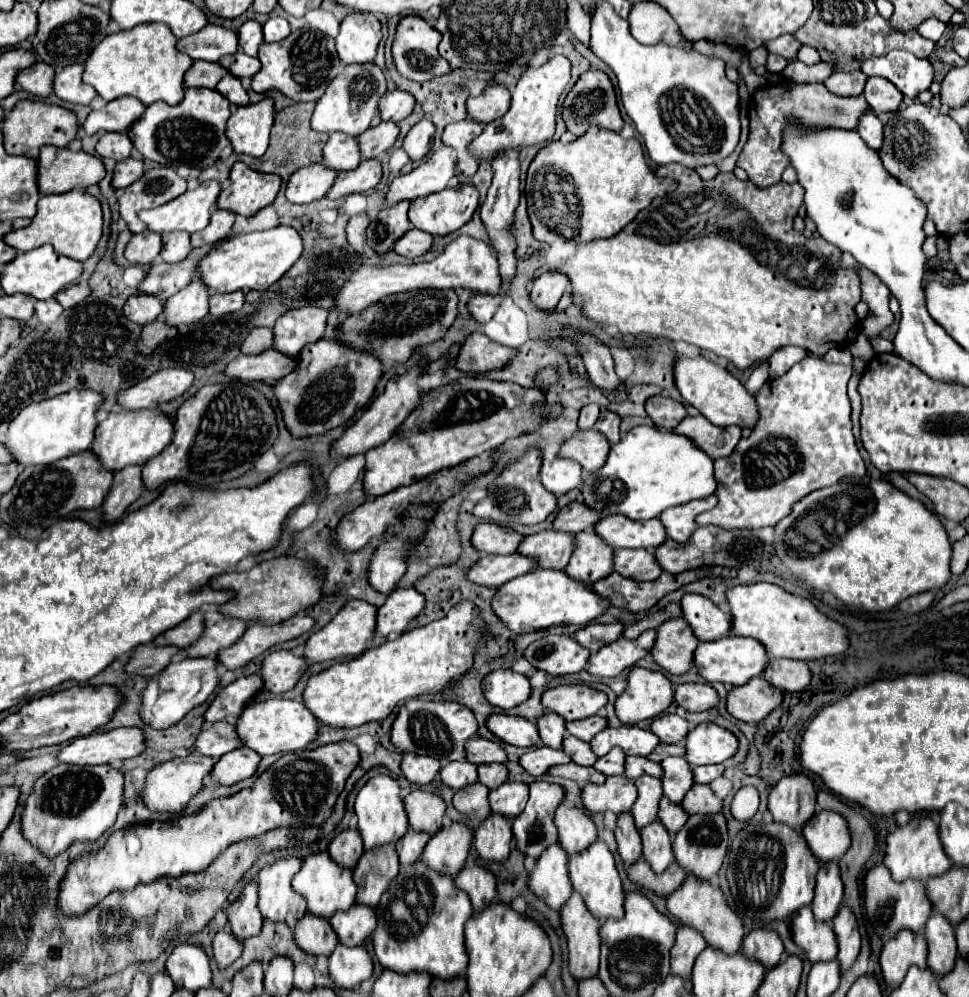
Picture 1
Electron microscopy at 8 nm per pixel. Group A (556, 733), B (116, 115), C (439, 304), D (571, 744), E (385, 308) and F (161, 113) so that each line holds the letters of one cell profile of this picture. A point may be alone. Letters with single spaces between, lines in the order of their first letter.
A
B
C E
D
F

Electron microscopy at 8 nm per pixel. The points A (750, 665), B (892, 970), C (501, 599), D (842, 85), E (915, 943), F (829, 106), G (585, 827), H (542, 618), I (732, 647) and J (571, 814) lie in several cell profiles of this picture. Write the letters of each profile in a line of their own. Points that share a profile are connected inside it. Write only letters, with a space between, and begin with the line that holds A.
A I
B E
C H
D
F
G J

